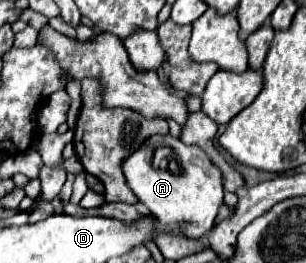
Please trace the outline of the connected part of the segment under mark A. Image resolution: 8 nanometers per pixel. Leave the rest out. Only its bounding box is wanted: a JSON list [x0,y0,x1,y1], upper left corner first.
[120,134,224,238]

